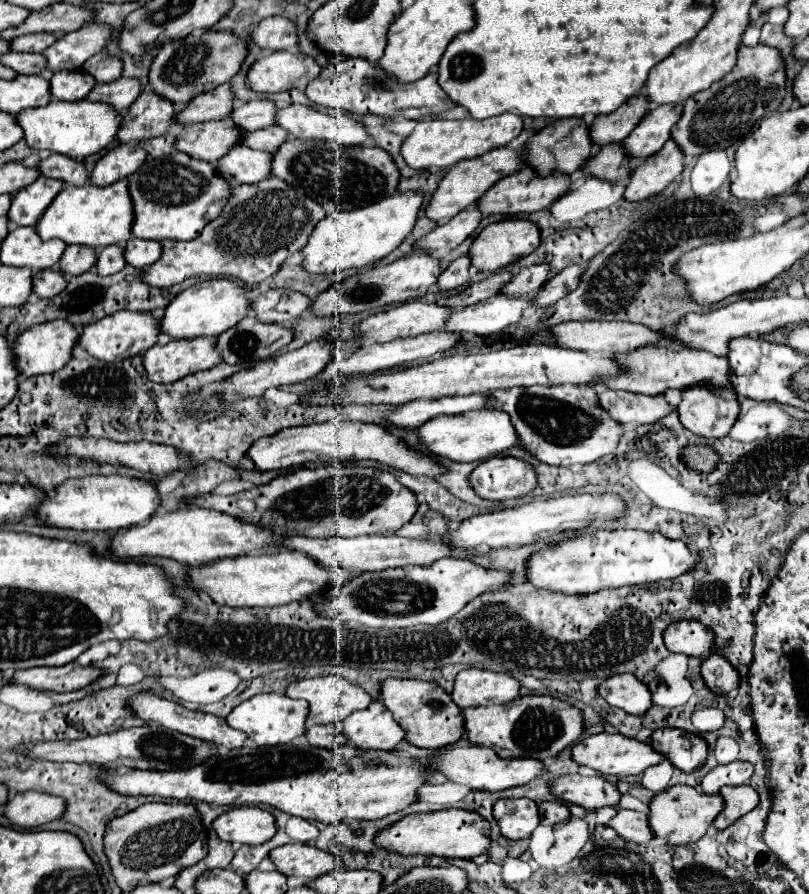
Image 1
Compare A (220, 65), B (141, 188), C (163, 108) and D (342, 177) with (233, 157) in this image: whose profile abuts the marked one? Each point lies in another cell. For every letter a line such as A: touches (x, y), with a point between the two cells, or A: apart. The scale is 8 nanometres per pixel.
A: apart
B: touches (222, 175)
C: apart
D: touches (270, 164)

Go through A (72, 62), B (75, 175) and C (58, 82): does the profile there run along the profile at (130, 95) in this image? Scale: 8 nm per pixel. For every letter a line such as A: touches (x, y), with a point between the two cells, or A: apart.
A: apart
B: apart
C: touches (89, 90)

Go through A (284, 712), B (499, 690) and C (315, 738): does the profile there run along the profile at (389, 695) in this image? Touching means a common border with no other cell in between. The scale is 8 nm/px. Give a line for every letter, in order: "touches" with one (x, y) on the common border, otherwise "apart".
A: apart
B: touches (455, 702)
C: apart

